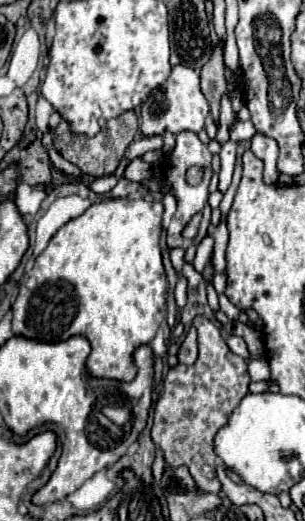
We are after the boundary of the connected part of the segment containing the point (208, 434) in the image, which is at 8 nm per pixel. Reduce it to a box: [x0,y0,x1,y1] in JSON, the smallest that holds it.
[152,316,250,492]

